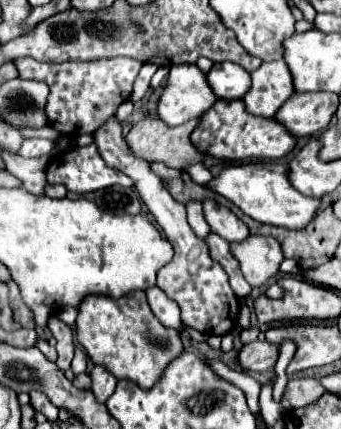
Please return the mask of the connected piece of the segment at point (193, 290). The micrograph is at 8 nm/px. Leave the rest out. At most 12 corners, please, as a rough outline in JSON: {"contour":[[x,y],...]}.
{"contour":[[110,118],[94,132],[108,166],[134,180],[174,246],[158,272],[204,334],[228,334],[240,302],[146,160]]}

